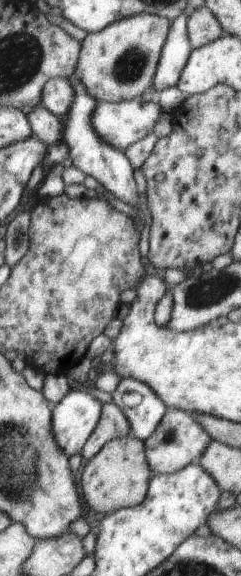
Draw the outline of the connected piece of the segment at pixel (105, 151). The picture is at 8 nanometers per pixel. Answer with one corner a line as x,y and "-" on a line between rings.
70,76
68,82
72,84
74,88
74,102
68,110
68,118
66,118
66,128
64,128
64,140
69,149
69,156
72,158
72,164
82,170
84,174
96,178
105,190
112,192
116,198
138,208
140,200
144,201
144,198
140,197
140,192
138,192
138,184
134,179
134,170
132,164
128,158
126,158
125,152
106,144
102,138
94,132
92,128
92,112
96,110
98,106
98,101
92,98
84,85
76,78
76,76

